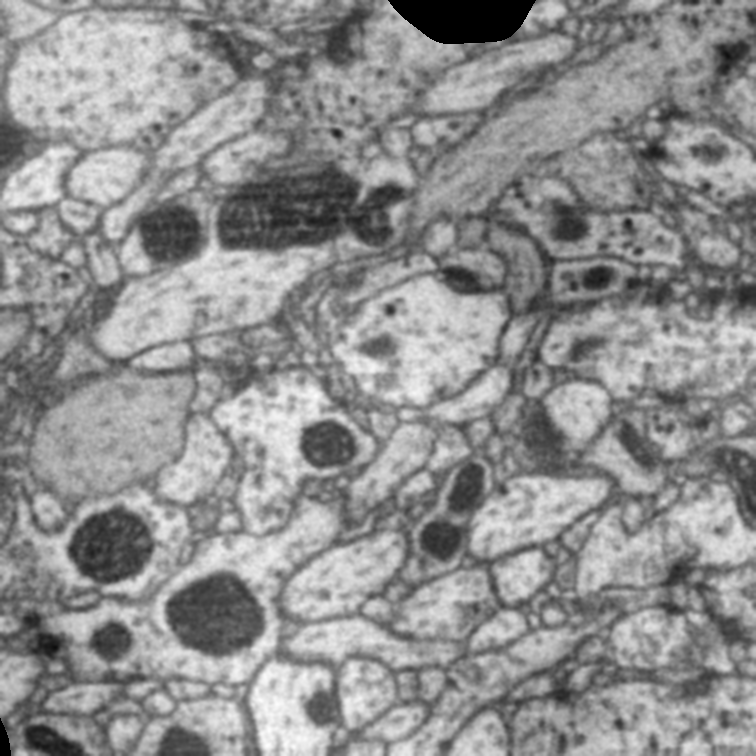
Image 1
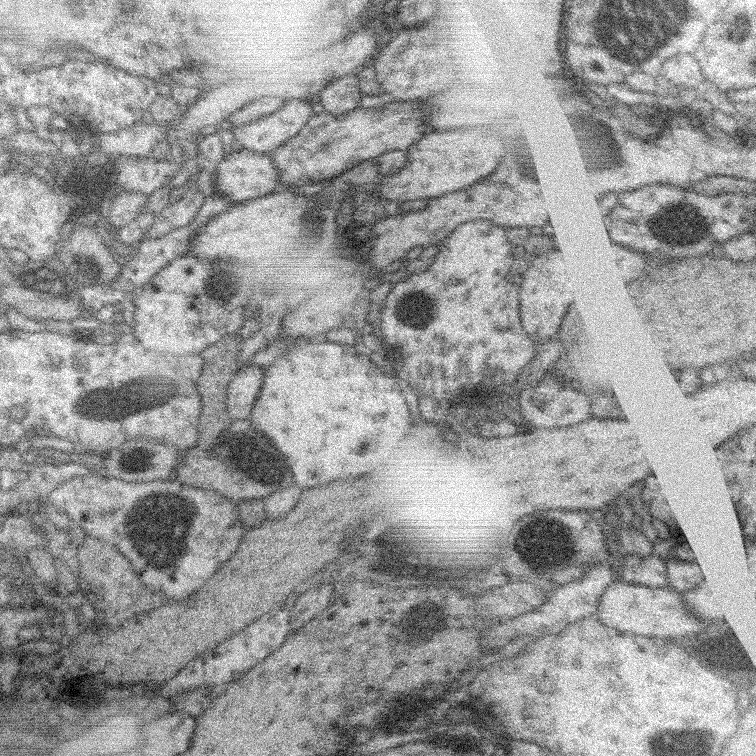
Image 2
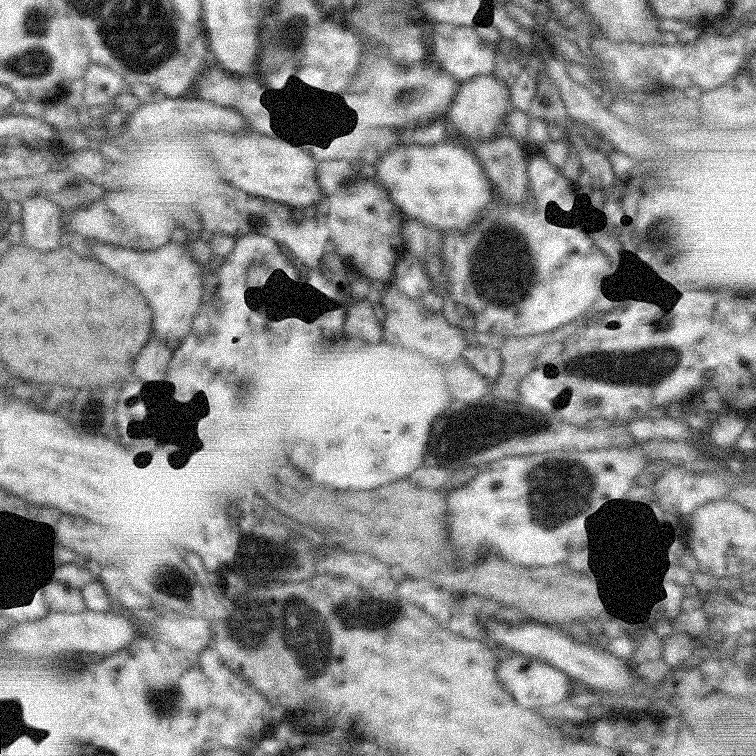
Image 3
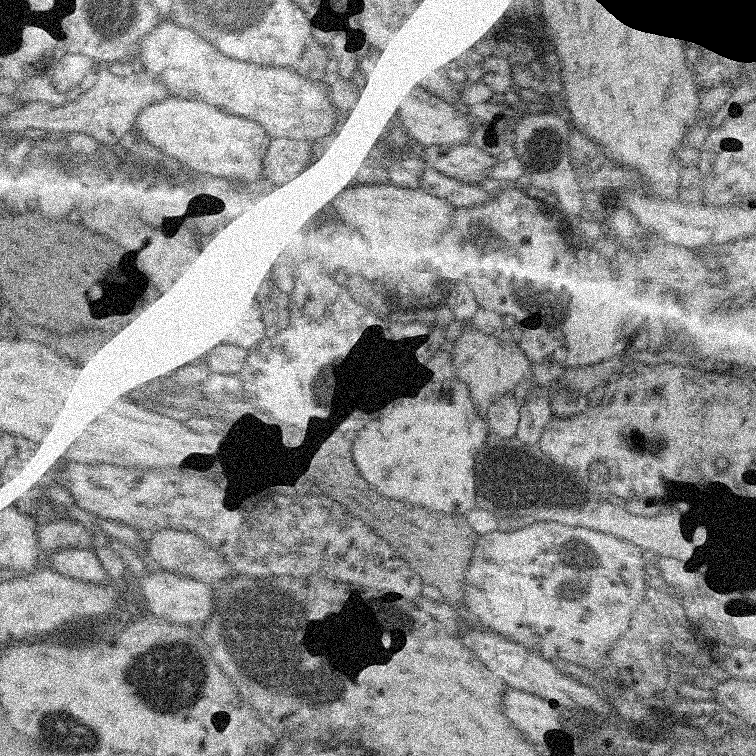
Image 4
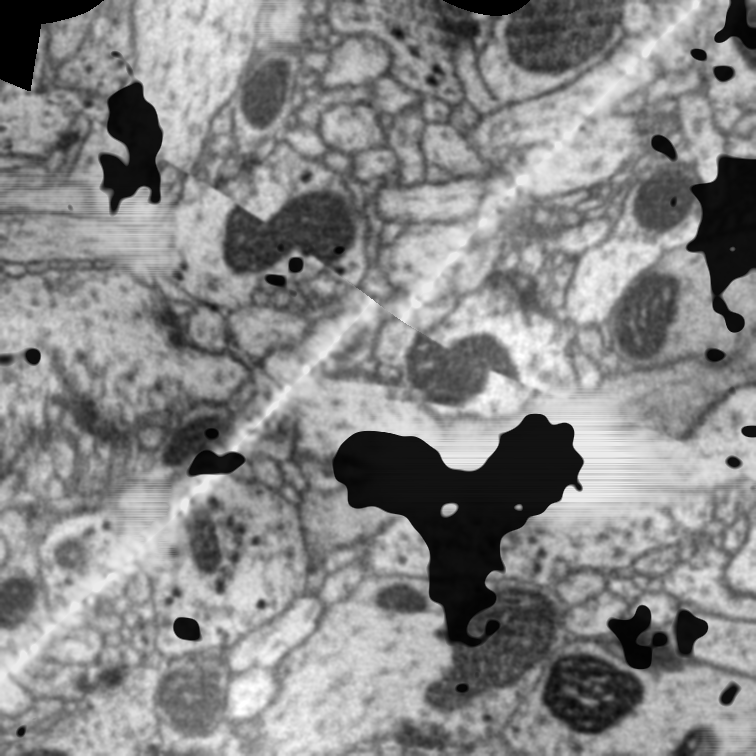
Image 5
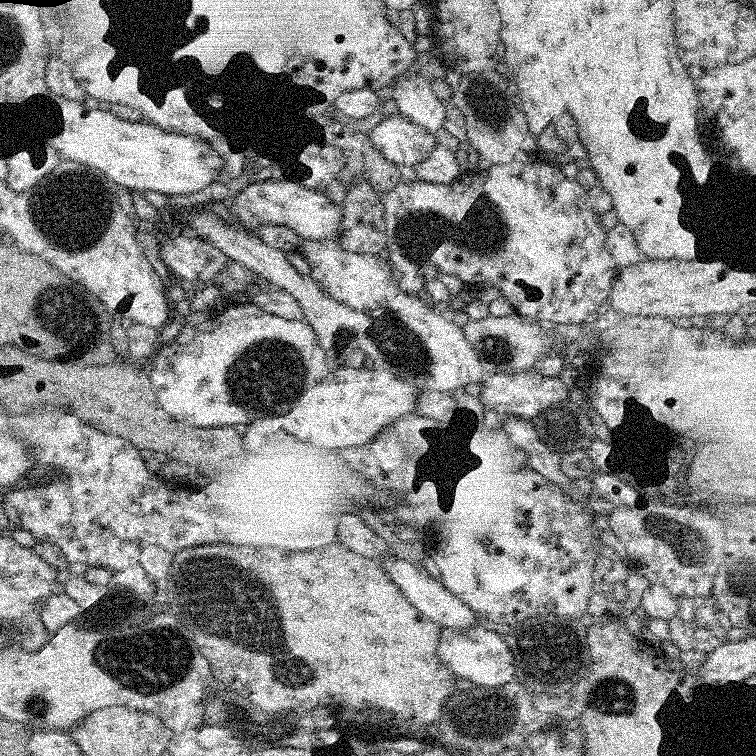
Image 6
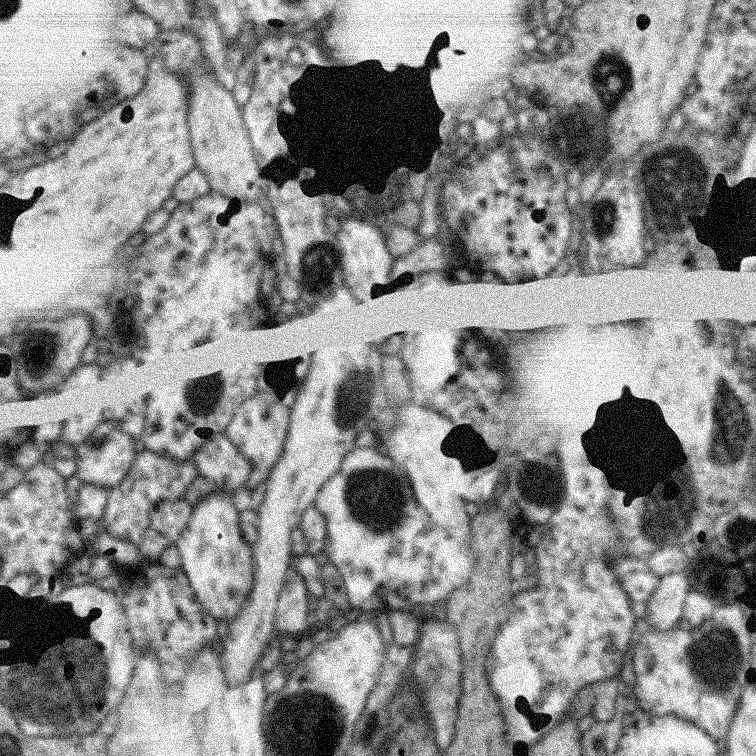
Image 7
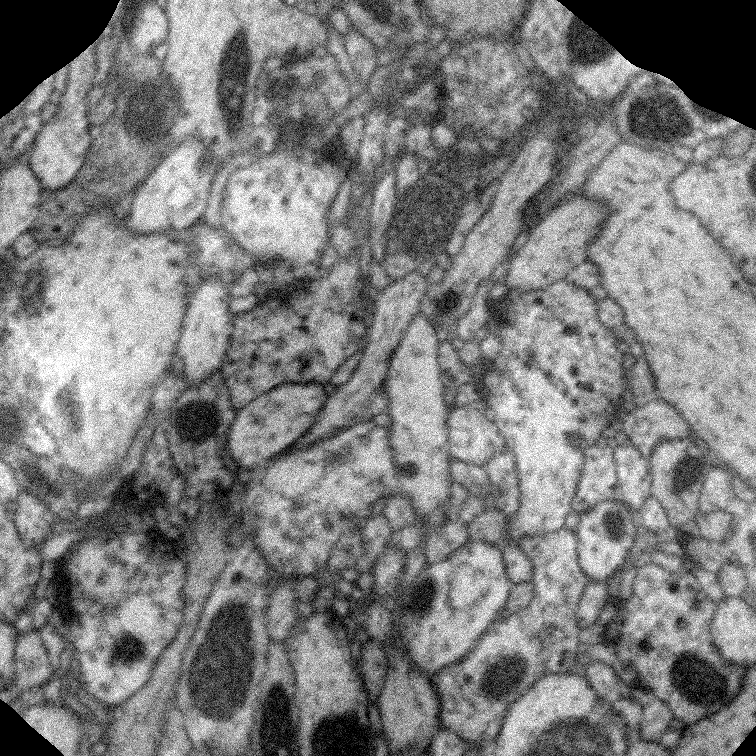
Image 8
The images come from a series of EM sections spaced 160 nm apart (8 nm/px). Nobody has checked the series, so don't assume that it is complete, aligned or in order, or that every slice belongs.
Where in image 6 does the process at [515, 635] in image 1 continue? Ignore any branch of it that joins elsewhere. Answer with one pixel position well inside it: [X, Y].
[358, 104]

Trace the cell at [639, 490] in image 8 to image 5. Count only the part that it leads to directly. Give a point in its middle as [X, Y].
[363, 54]

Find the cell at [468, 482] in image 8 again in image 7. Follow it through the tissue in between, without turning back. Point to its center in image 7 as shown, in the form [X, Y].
[216, 458]

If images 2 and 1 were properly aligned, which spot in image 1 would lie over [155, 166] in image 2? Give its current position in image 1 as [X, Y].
[595, 582]

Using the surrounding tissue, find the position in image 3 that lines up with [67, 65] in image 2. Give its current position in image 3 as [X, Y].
[667, 43]

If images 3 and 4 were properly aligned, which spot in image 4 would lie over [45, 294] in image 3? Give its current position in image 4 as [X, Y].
[60, 270]

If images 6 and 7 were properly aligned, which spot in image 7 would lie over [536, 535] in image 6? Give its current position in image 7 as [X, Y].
[483, 177]

